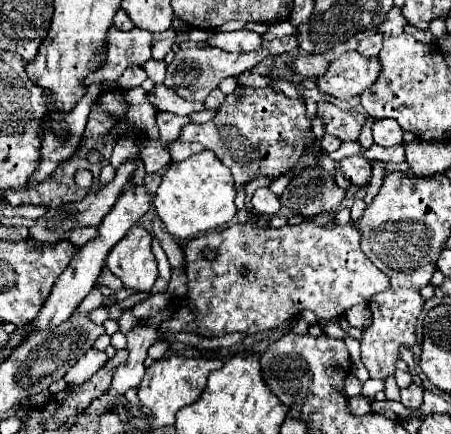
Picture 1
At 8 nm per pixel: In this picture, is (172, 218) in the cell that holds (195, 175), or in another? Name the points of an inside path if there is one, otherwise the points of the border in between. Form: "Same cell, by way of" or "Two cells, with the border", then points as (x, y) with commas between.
Same cell, by way of (179, 208)

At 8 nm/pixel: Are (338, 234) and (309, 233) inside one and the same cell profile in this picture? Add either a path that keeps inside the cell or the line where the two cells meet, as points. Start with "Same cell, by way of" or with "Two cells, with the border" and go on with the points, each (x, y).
Same cell, by way of (324, 233)

